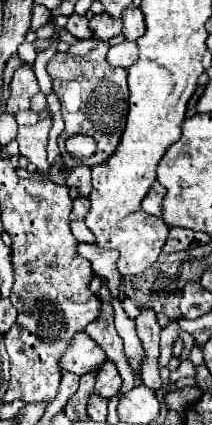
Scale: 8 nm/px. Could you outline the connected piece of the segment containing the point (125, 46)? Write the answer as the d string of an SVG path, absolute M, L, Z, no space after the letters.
M123 41L119 45L113 45L107 53L107 61L111 67L127 69L129 65L137 63L137 45L131 41Z

